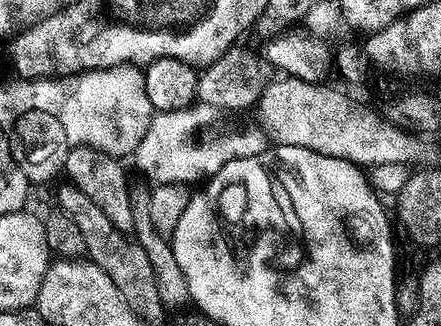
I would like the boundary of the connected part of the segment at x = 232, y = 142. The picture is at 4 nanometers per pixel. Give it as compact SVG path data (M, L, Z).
M191 106L175 112L159 112L154 116L143 140L133 151L139 168L146 174L147 181L160 184L188 184L205 181L220 171L228 162L245 156L255 156L267 151L268 140L261 131L242 132L236 136L226 136L215 144L194 144L194 131L206 124L212 116L211 109L203 106Z

